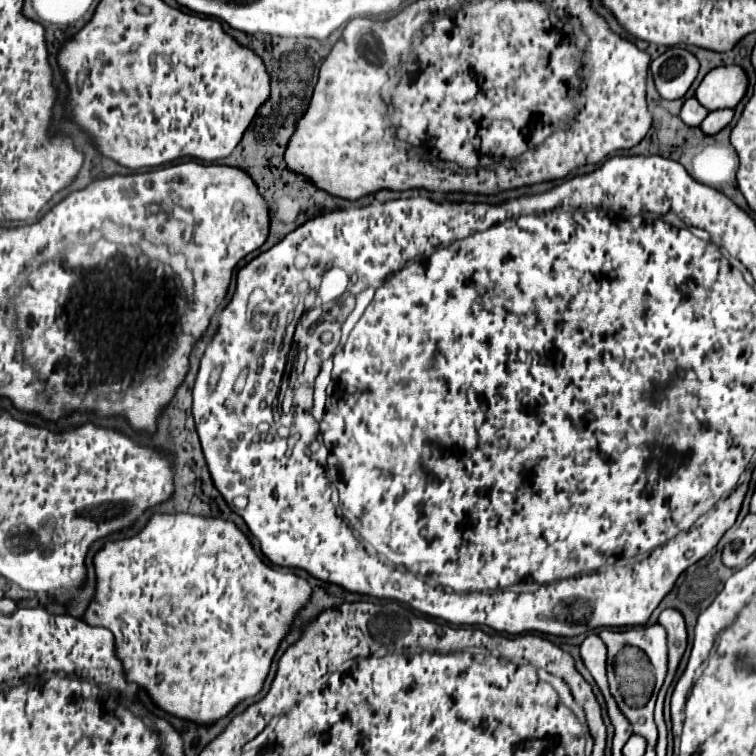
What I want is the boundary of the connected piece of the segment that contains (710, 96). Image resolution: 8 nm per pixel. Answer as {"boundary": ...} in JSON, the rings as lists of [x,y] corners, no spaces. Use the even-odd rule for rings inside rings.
{"boundary":[[[720,66],[710,70],[696,88],[698,102],[712,110],[736,108],[748,88],[748,76],[740,66]]]}

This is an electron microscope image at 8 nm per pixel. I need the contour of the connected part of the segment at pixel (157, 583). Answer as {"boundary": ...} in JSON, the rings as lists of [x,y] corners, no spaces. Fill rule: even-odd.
{"boundary":[[[152,514],[150,520],[146,522],[146,526],[130,536],[130,538],[122,538],[122,540],[108,540],[92,558],[94,562],[94,572],[96,572],[96,594],[88,604],[86,610],[86,622],[92,626],[102,626],[106,630],[110,630],[114,634],[114,648],[116,648],[116,656],[122,662],[124,668],[124,676],[128,682],[134,682],[138,686],[142,686],[148,696],[152,698],[152,702],[182,720],[190,720],[196,724],[216,724],[220,718],[228,716],[240,702],[244,702],[246,698],[256,696],[262,690],[262,684],[270,672],[270,662],[282,642],[282,638],[290,632],[292,622],[296,618],[296,614],[308,606],[310,598],[312,598],[312,586],[296,576],[289,568],[281,568],[278,566],[270,566],[266,564],[254,550],[252,542],[248,540],[248,536],[230,520],[222,520],[222,518],[204,518],[204,516],[192,516],[192,514]],[[142,646],[154,648],[158,646],[160,650],[152,650],[156,652],[156,656],[144,660],[142,658]],[[176,646],[188,646],[188,656],[176,648]]]}

